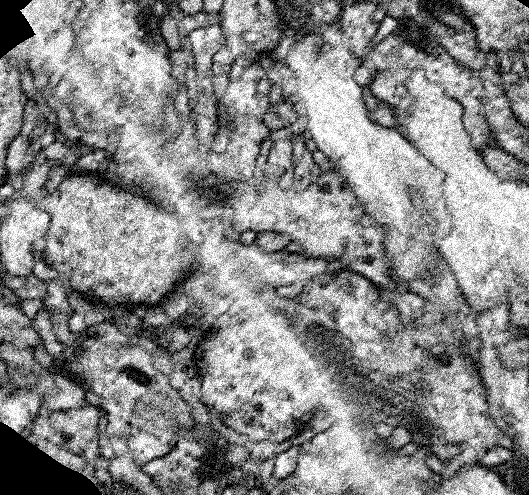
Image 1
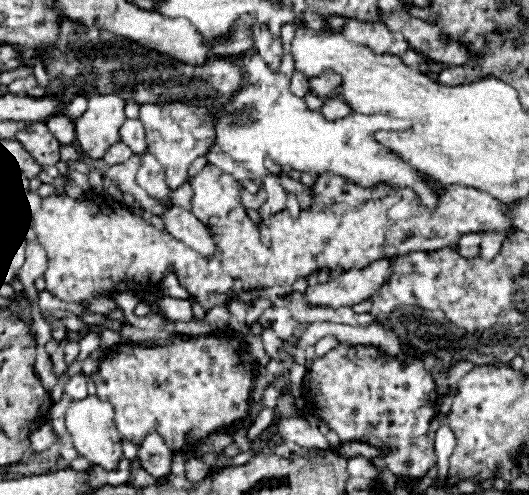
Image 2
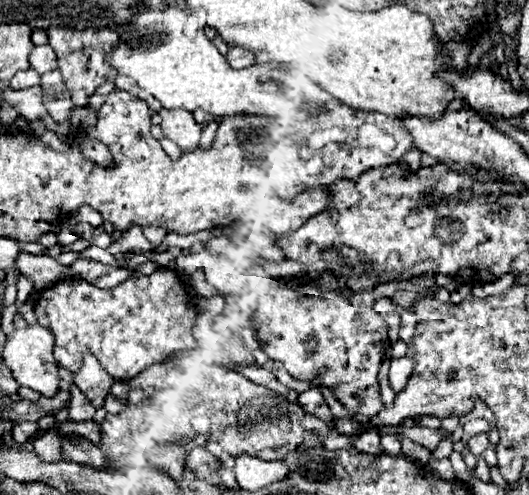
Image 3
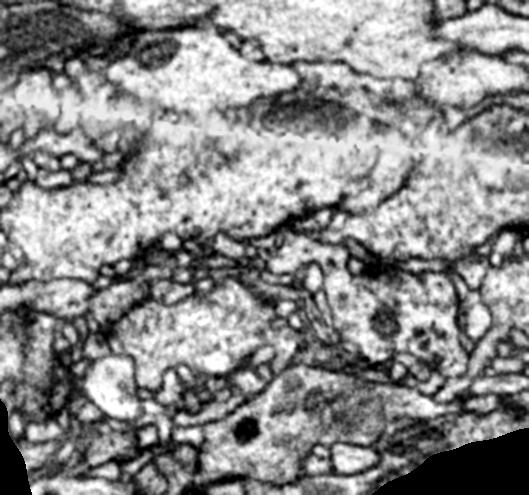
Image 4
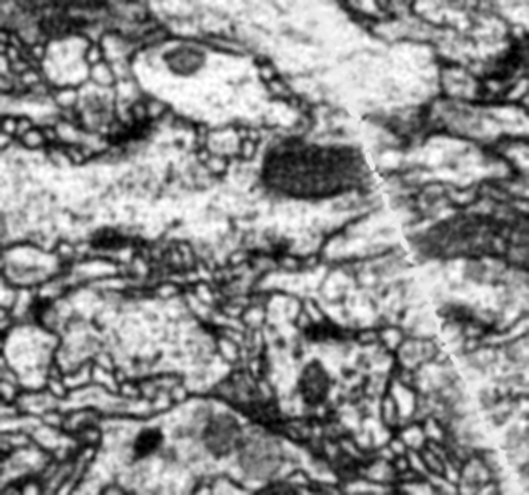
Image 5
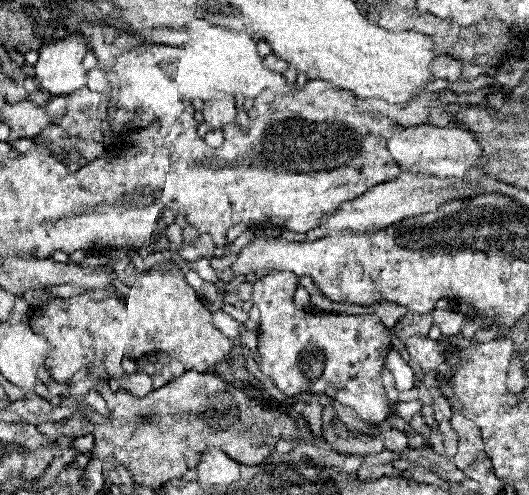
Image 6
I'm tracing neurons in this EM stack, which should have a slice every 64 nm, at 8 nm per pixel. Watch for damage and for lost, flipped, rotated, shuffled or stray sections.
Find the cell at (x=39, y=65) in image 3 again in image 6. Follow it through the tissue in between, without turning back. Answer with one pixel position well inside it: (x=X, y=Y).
(x=192, y=61)

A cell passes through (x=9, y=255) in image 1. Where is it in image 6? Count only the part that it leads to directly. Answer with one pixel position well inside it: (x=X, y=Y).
(x=20, y=353)

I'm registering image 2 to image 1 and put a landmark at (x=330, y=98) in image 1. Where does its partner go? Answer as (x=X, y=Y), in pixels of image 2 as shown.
(x=284, y=125)

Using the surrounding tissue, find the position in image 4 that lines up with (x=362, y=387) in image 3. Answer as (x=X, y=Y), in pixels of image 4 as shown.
(x=444, y=351)

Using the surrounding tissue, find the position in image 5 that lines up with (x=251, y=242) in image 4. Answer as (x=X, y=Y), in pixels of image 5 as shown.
(x=210, y=263)

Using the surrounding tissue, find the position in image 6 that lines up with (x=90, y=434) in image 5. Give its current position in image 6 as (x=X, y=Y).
(x=84, y=442)

